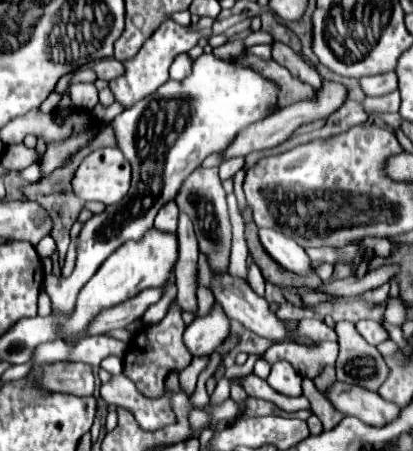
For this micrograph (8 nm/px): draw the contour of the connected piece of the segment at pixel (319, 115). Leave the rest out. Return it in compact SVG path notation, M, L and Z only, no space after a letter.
M322 79L322 87L316 89L316 97L314 99L302 99L302 101L296 101L280 111L276 111L274 115L268 115L266 119L246 127L242 133L238 133L238 137L232 141L232 145L224 151L224 159L230 159L230 157L238 157L238 155L248 155L250 151L258 151L258 149L268 149L268 147L276 147L280 145L282 141L286 141L296 129L300 129L302 125L308 125L308 123L314 123L318 119L326 119L330 117L334 111L338 111L344 101L348 99L348 87L342 85L342 83L336 83L336 81L328 81L328 79Z

